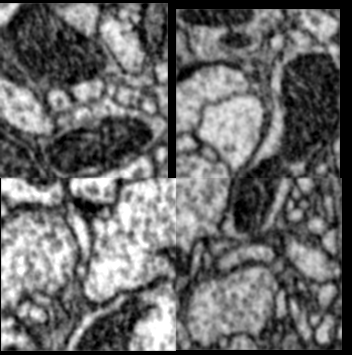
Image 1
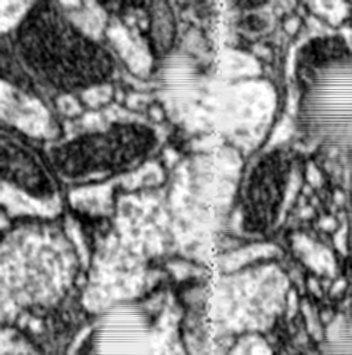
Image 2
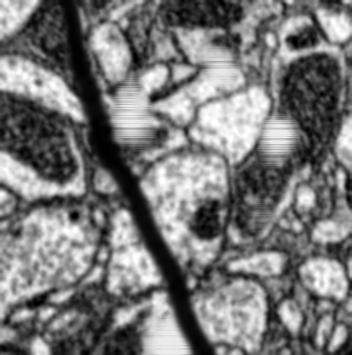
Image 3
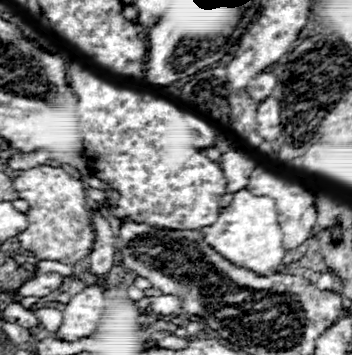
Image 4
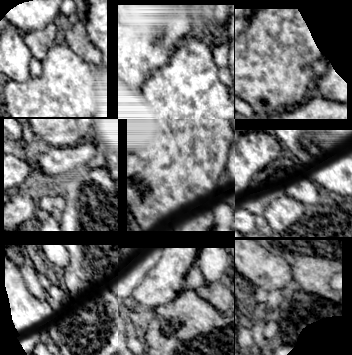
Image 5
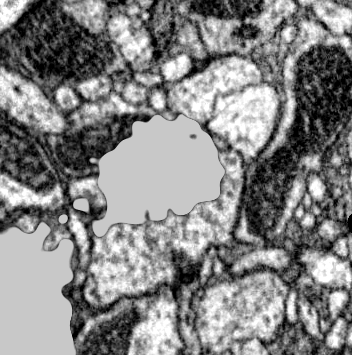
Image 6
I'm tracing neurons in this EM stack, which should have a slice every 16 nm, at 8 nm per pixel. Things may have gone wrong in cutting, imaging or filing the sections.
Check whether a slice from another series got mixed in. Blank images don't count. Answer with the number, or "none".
none

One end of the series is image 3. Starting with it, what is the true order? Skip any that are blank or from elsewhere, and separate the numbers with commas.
3, 5, 4, 6, 1, 2

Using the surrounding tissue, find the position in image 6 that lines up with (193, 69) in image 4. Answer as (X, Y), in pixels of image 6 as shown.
(51, 167)

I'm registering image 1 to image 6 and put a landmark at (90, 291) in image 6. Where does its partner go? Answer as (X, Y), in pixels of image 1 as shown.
(91, 287)

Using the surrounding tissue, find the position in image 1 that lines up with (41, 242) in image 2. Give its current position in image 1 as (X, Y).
(43, 230)

